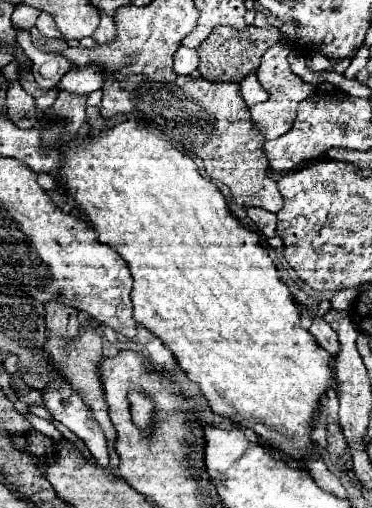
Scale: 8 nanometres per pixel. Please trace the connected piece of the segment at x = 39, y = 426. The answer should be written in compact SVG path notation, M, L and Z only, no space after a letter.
M24 414L24 418L26 420L30 420L32 422L32 426L34 426L34 430L38 430L38 432L42 432L42 434L46 434L48 438L52 438L52 440L62 440L62 434L48 422L48 420L42 420L42 418L38 418L38 416L34 416L34 414Z

